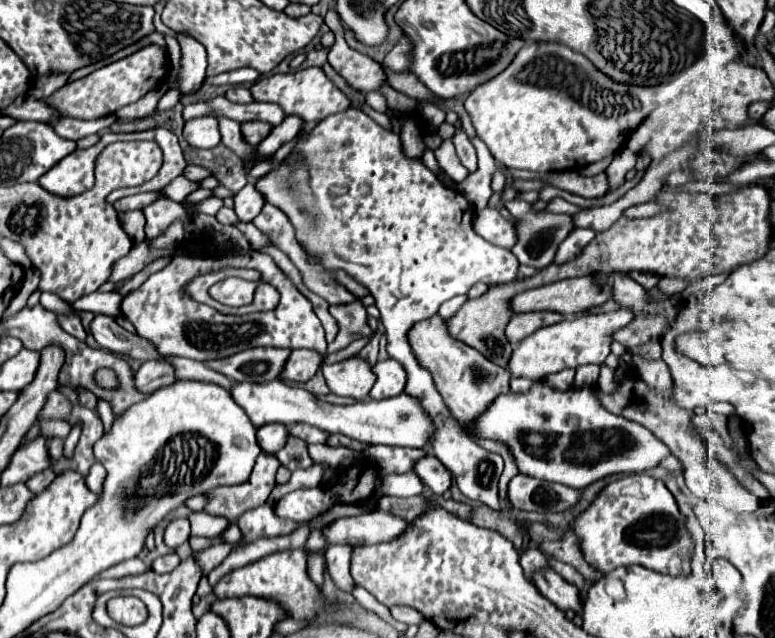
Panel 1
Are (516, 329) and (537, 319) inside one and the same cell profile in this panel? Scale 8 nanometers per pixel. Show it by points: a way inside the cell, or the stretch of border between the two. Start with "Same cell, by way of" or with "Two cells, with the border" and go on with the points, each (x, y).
Same cell, by way of (527, 323)

